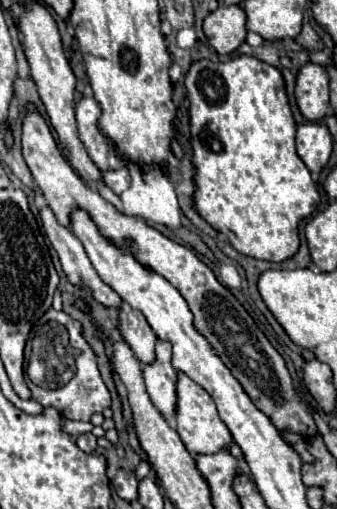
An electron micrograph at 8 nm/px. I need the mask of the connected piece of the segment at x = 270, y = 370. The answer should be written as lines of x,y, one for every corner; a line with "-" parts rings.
34,104
26,106
26,116
22,120
22,156
40,186
42,194
48,200
50,210
56,214
56,220
62,226
70,226
70,212
74,208
84,208
92,216
92,220
98,224
100,232
110,238
110,242
118,246
126,246
124,238
132,238
134,246
126,246
134,256
160,276
164,276
188,302
192,314
194,314
194,326
200,334
208,338
208,342
214,346
218,356
224,360
224,364
232,370
232,374
240,380
252,402
272,418
274,426
278,430
288,428
294,432
300,432
302,436
316,434
316,424
306,408
306,404
296,396
296,390
292,386
290,372
284,364
284,358
276,352
276,348
268,342
268,338
258,330
250,314
242,308
242,304
232,296
232,292
222,286
214,272
198,260
198,256
188,250
182,244
172,242
162,232
150,228
140,218
130,218
126,214
120,214
110,202
106,202
96,190
88,188
84,180
72,170
72,166
66,162
62,152
58,150
58,144
50,132
50,126
46,124
44,116

